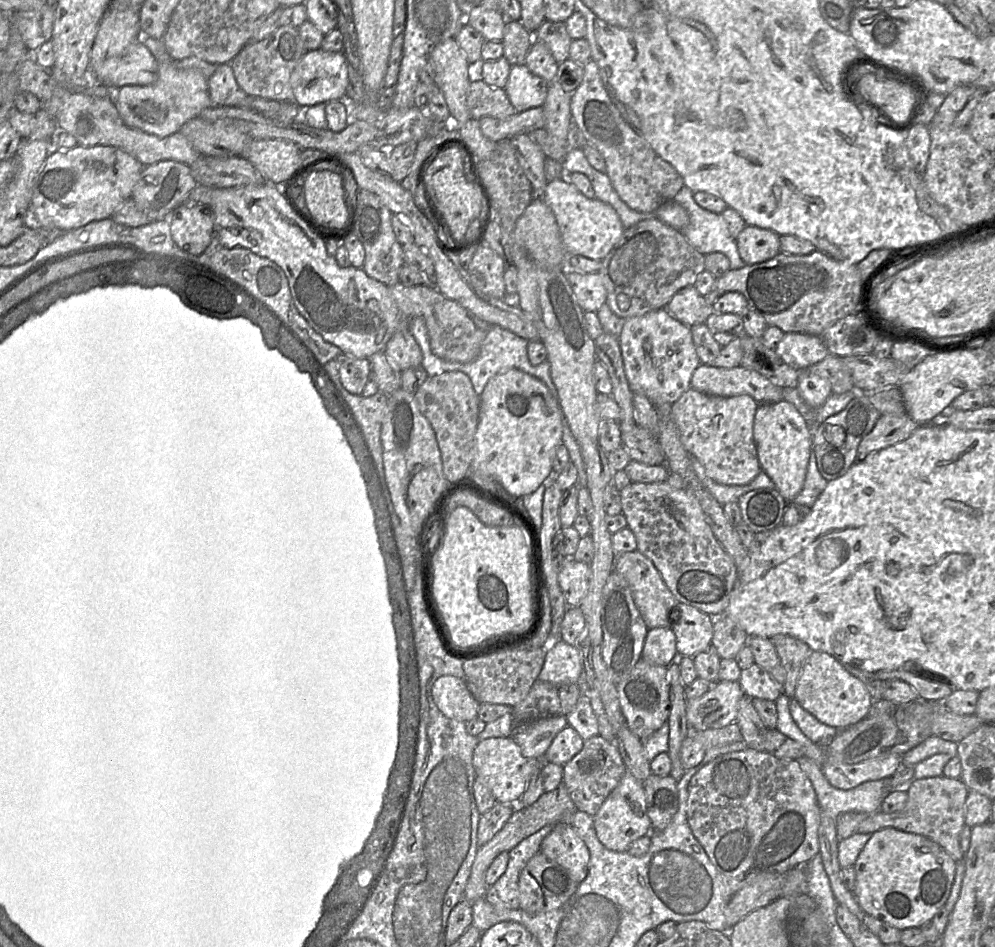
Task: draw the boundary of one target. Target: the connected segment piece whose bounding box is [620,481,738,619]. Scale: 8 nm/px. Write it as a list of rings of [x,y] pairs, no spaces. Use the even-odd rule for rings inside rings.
[[[667,481],[654,483],[632,482],[620,491],[622,513],[627,527],[637,540],[637,551],[649,558],[663,581],[679,603],[693,606],[714,619],[722,616],[738,577],[733,559],[715,538],[711,526],[697,499],[685,489],[676,489]]]

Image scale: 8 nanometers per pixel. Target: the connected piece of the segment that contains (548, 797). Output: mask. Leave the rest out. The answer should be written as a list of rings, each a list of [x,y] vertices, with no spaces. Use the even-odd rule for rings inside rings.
[[[563,782],[555,790],[543,793],[532,805],[521,810],[515,810],[503,828],[489,842],[479,846],[465,887],[463,900],[474,903],[479,898],[485,896],[487,891],[485,874],[489,865],[499,853],[509,852],[523,839],[547,825],[562,822],[564,818],[573,814],[576,810],[575,804]]]

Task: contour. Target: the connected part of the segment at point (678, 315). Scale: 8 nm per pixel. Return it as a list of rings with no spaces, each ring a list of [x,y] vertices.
[[[694,286],[680,289],[663,309],[688,327],[705,323],[713,313],[712,306],[707,304]]]

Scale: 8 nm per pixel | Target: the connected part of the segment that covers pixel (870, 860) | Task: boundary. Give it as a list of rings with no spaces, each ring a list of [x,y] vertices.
[[[883,828],[874,832],[853,866],[856,872],[853,894],[862,910],[899,930],[921,927],[925,922],[931,921],[945,905],[956,871],[956,862],[936,842],[895,828]]]

